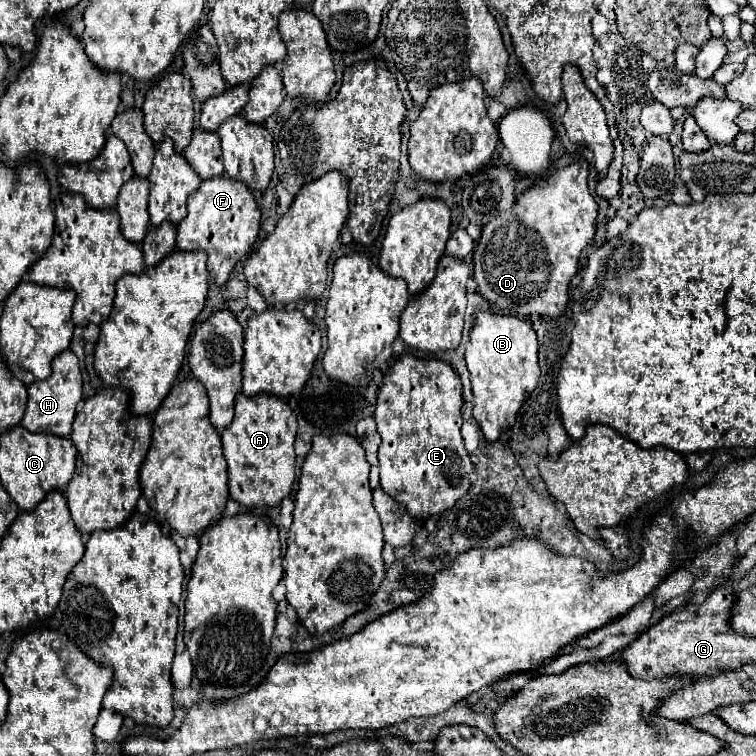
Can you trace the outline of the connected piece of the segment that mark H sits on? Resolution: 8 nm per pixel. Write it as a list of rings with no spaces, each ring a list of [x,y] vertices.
[[[64,351],[52,361],[52,375],[44,381],[36,381],[28,387],[28,405],[22,425],[32,433],[50,433],[58,437],[70,437],[76,417],[76,405],[82,401],[82,373],[78,357],[72,351]]]

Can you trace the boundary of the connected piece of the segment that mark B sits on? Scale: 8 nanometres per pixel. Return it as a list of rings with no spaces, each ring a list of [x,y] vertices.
[[[490,311],[474,313],[470,345],[466,345],[466,365],[474,393],[474,419],[480,425],[486,441],[494,443],[502,431],[516,423],[516,415],[530,391],[538,385],[538,341],[532,325],[512,315]]]

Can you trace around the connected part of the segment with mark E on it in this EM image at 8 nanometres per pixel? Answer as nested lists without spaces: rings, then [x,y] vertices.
[[[402,355],[378,391],[374,419],[382,445],[378,449],[380,485],[402,503],[414,519],[442,517],[472,485],[474,465],[460,435],[462,383],[446,361]]]

